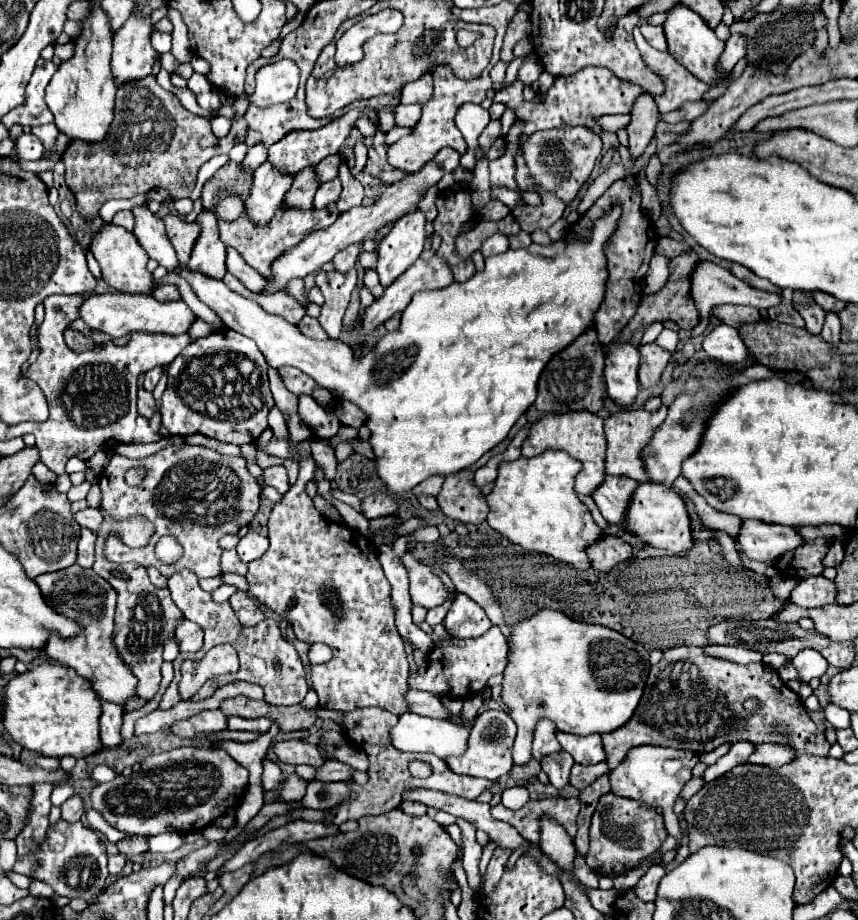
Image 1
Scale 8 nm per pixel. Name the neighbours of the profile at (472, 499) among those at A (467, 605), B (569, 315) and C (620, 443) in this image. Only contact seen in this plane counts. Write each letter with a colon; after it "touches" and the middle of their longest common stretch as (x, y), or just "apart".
A: apart
B: touches (467, 466)
C: apart

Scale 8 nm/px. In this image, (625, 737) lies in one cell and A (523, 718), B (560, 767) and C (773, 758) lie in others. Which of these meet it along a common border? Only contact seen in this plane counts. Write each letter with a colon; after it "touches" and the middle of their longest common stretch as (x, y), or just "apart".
A: touches (635, 708)
B: apart
C: touches (778, 745)

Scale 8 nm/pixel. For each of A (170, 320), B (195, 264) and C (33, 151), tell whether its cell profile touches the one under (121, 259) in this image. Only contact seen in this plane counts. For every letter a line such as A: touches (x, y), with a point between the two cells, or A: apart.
A: touches (131, 293)
B: apart
C: apart

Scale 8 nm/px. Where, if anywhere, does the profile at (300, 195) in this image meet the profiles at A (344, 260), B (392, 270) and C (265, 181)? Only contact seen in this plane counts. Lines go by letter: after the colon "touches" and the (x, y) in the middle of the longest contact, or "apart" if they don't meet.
A: apart
B: apart
C: touches (288, 189)

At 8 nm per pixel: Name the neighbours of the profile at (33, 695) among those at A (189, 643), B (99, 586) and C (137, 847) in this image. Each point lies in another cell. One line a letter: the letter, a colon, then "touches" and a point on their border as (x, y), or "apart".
A: apart
B: touches (79, 675)
C: apart

